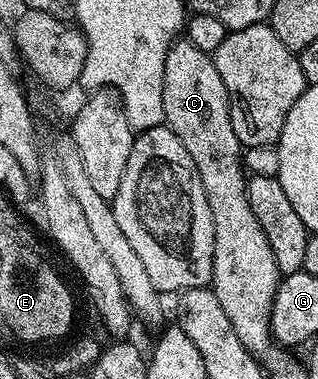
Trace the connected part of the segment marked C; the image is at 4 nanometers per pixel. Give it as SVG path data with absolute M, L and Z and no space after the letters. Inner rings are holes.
M188 39L174 41L173 46L167 51L167 59L163 63L163 111L164 124L179 139L179 143L187 147L187 155L191 155L195 163L195 171L199 171L199 179L203 183L207 203L211 207L213 220L211 288L219 299L219 307L227 311L227 319L231 319L231 327L235 327L235 335L239 335L239 343L243 343L243 347L247 347L249 353L266 362L277 361L281 357L282 350L275 344L273 333L269 330L271 307L279 284L275 255L271 251L271 243L267 243L267 235L263 235L263 227L259 227L259 219L255 219L255 211L251 211L247 170L243 164L243 146L235 135L235 127L231 127L227 87L223 87L223 79L219 79L219 71L212 56L199 51L199 47L195 47Z

